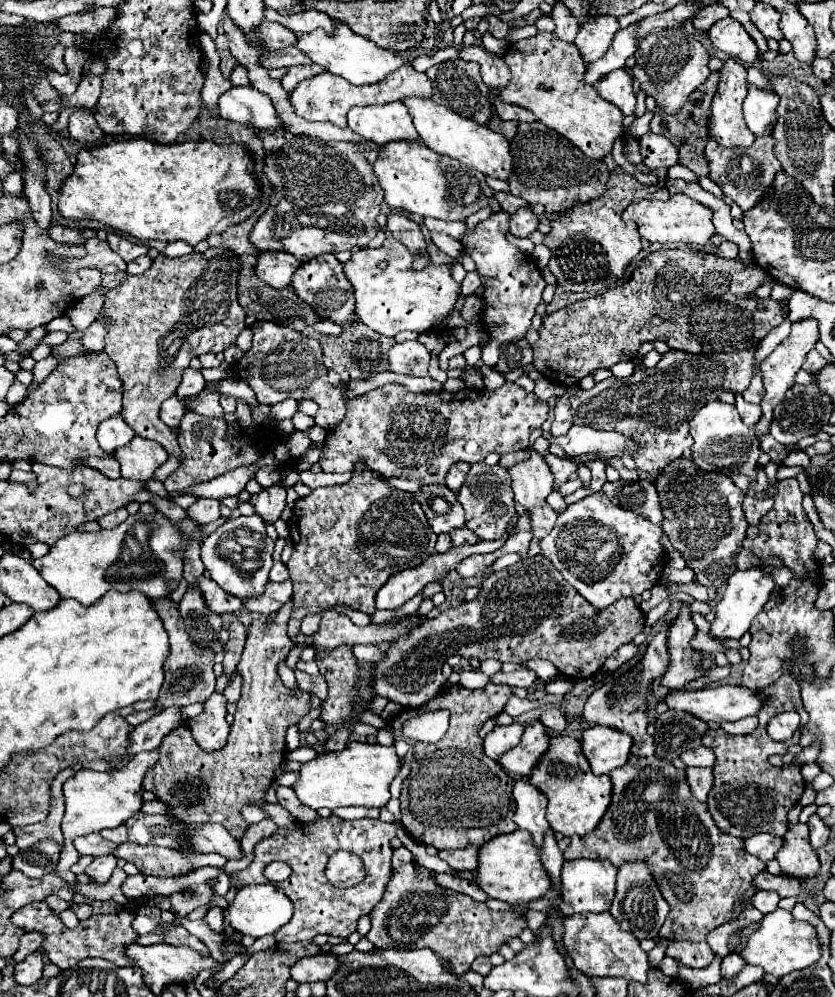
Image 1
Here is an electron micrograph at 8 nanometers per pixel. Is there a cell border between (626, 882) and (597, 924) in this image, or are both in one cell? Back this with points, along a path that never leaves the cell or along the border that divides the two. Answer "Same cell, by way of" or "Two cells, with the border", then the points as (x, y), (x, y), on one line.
Two cells, with the border (610, 911), (623, 931), (632, 933), (640, 940)

